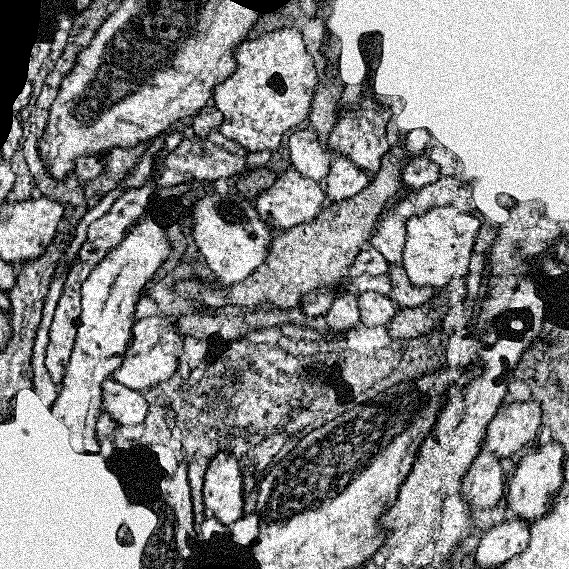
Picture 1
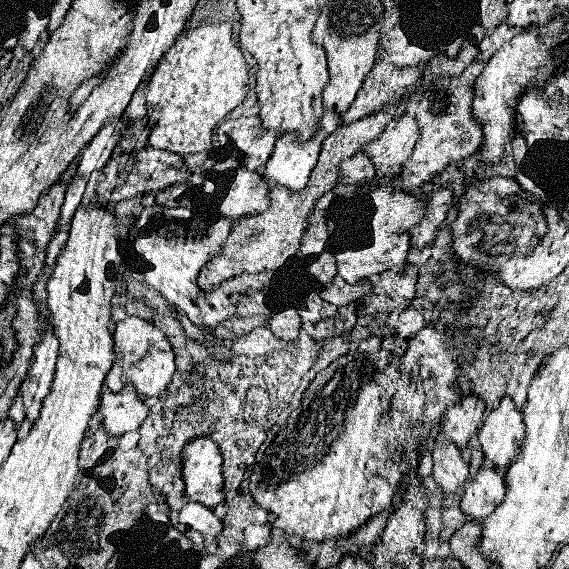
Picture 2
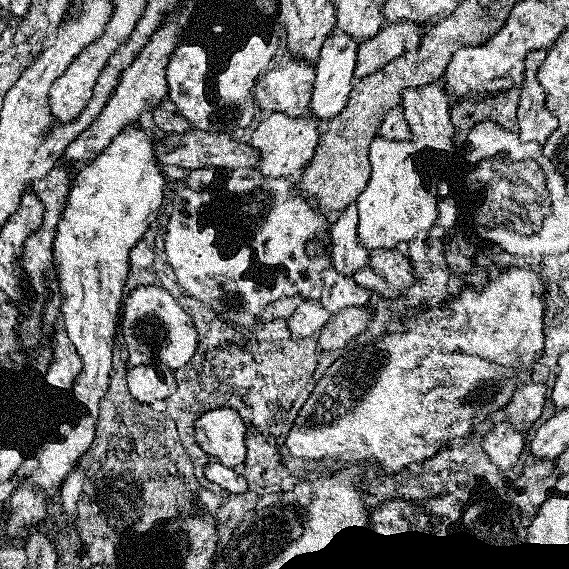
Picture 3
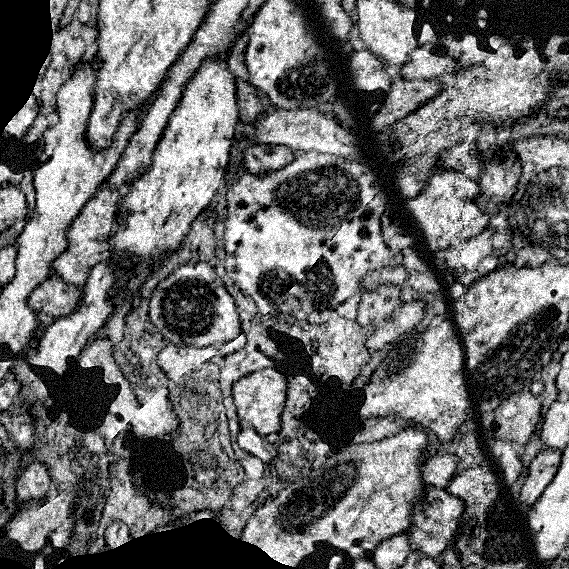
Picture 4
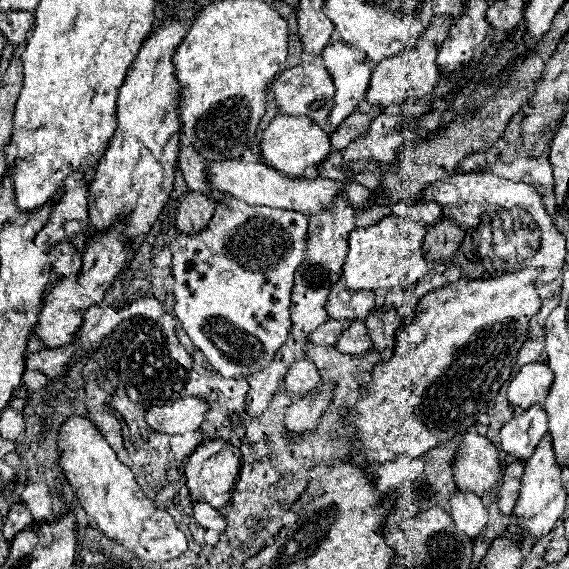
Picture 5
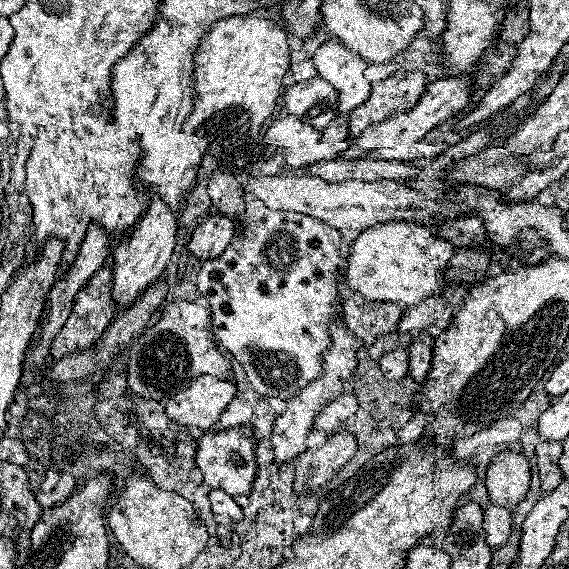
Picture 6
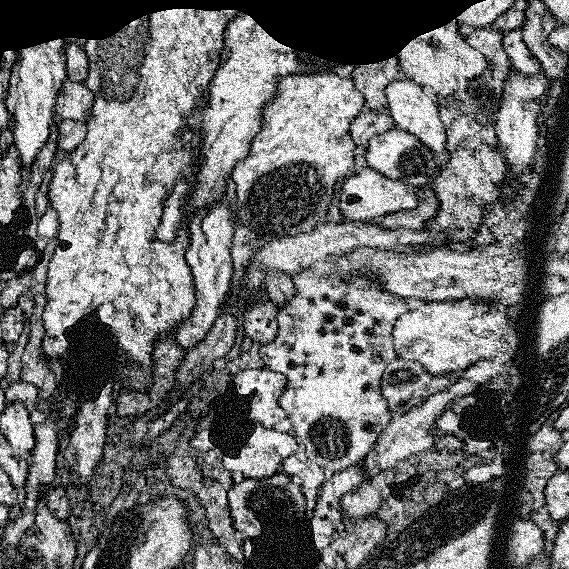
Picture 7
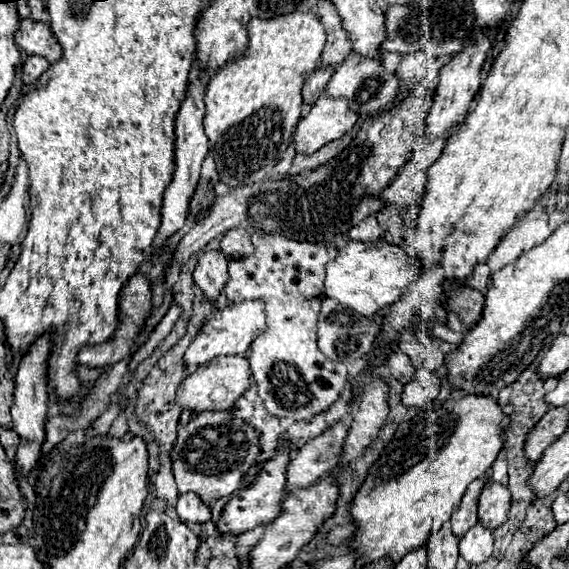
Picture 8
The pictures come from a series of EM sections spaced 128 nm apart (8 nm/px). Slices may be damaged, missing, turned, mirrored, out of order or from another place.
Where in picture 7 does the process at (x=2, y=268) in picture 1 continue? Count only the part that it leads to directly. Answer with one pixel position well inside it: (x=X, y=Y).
(x=14, y=423)

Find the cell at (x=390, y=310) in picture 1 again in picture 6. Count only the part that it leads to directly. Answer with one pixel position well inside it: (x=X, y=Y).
(x=395, y=366)

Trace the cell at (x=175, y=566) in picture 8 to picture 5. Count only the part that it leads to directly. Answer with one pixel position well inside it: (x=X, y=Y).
(x=108, y=491)

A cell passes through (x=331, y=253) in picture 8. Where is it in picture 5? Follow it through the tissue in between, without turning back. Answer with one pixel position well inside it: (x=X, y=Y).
(x=240, y=318)

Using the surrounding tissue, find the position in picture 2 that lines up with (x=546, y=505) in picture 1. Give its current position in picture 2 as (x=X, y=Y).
(x=505, y=471)

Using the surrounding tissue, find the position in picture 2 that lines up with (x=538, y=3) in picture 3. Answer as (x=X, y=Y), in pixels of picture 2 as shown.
(x=506, y=39)

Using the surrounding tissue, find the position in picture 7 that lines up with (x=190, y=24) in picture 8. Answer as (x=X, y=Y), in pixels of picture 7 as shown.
(x=226, y=81)

